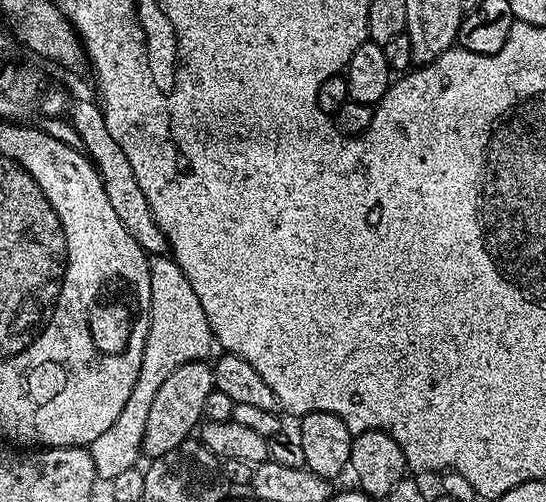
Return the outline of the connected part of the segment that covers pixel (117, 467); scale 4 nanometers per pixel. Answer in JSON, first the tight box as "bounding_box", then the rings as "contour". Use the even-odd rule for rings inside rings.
{"bounding_box":[90,254,214,480],"contour":[[[153,254],[148,259],[150,264],[150,328],[146,336],[146,348],[142,352],[142,368],[138,372],[138,380],[134,380],[134,388],[126,399],[122,412],[118,412],[118,420],[98,436],[90,447],[90,453],[96,465],[96,477],[110,480],[126,472],[126,468],[136,466],[142,458],[144,437],[150,420],[150,408],[154,405],[154,396],[158,388],[168,379],[170,372],[182,368],[187,362],[202,362],[214,350],[212,329],[206,320],[206,312],[202,312],[202,304],[198,300],[194,288],[190,288],[190,280],[178,268],[178,264],[168,254]]]}

